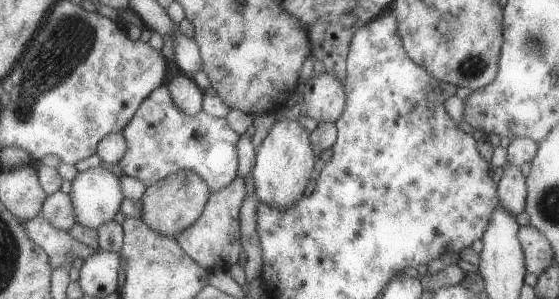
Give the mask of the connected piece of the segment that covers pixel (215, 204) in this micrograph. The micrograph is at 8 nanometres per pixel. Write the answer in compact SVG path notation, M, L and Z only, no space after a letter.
M235 176L235 179L223 189L210 193L197 221L175 235L177 245L191 258L201 269L211 268L228 269L237 264L237 259L242 251L240 244L239 207L246 195L244 180Z

